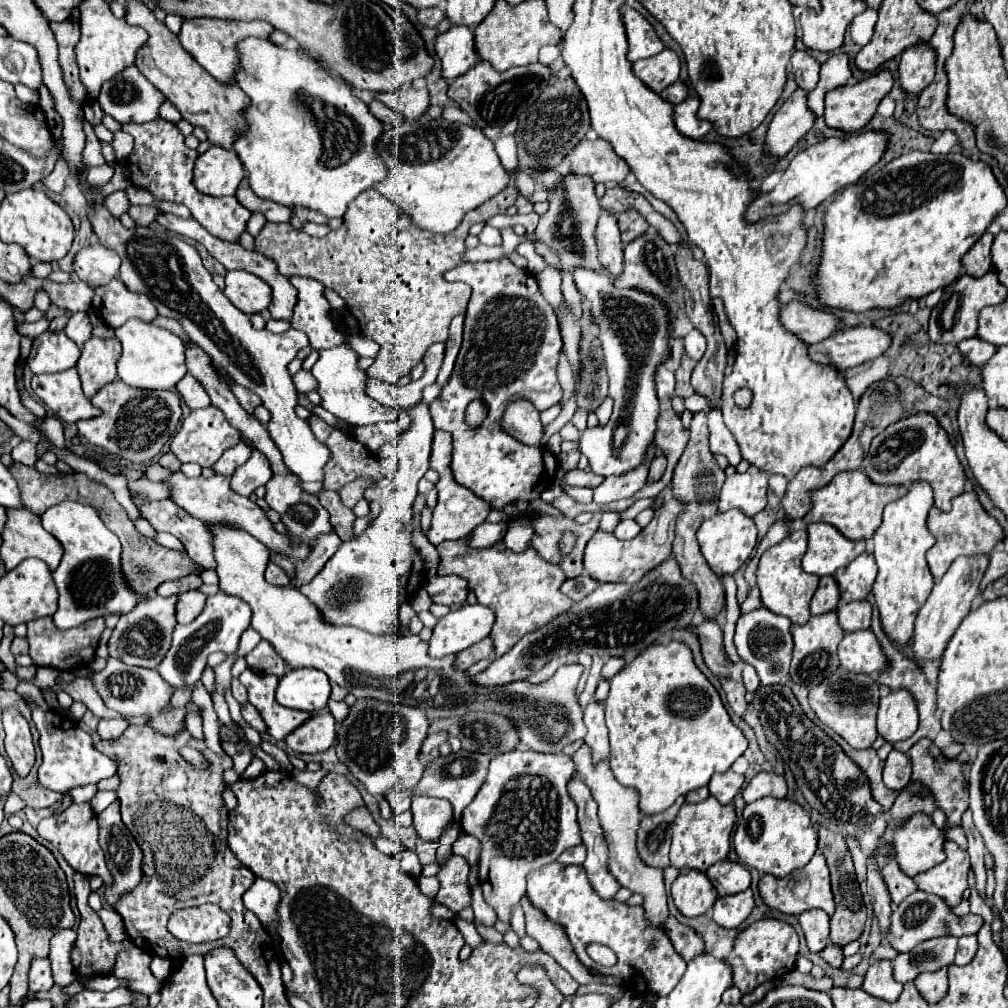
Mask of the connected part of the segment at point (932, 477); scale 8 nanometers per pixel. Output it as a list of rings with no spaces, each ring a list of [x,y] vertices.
[[[932,413],[908,415],[876,435],[862,469],[874,483],[880,485],[908,485],[918,479],[928,481],[934,489],[934,505],[942,511],[950,509],[952,497],[964,493],[966,483],[966,473],[956,457],[956,451]]]

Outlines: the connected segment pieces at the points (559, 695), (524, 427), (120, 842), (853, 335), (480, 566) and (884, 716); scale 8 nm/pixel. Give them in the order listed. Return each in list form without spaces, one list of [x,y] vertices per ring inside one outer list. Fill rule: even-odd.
[[[212,525],[212,531],[220,589],[250,605],[250,625],[276,649],[288,667],[320,669],[330,677],[330,681],[348,689],[348,693],[356,697],[374,697],[388,703],[420,707],[428,719],[458,719],[464,717],[466,711],[482,709],[504,713],[504,717],[514,721],[514,729],[520,733],[520,743],[538,753],[558,753],[566,745],[584,739],[586,727],[576,695],[582,665],[562,665],[550,679],[536,685],[530,681],[512,681],[510,685],[494,689],[478,685],[466,671],[454,667],[454,657],[432,659],[428,655],[428,643],[418,635],[378,637],[350,625],[328,623],[320,609],[296,587],[274,587],[266,583],[264,569],[270,553],[258,539],[234,527]]]
[[[516,401],[512,403],[502,419],[502,427],[512,433],[520,443],[540,447],[544,437],[544,425],[540,423],[540,413],[532,403]]]
[[[114,801],[108,809],[98,813],[98,825],[100,825],[98,841],[100,841],[100,847],[104,849],[106,865],[108,865],[110,873],[114,873],[114,885],[106,887],[106,901],[110,905],[114,905],[124,891],[130,891],[132,887],[136,887],[140,883],[140,879],[142,879],[142,851],[136,845],[134,837],[130,835],[130,831],[126,829],[126,825],[120,817],[120,801]]]
[[[850,327],[836,335],[810,345],[810,357],[824,365],[834,365],[840,371],[874,361],[890,349],[890,335],[878,327]]]
[[[470,535],[458,541],[444,541],[436,547],[440,555],[438,573],[458,575],[466,579],[468,589],[476,593],[478,603],[494,609],[496,623],[490,637],[494,639],[494,651],[498,657],[510,651],[526,633],[540,629],[542,625],[546,625],[546,621],[558,617],[558,613],[566,613],[566,609],[570,609],[570,605],[574,603],[560,591],[560,585],[566,581],[564,573],[556,565],[542,561],[532,545],[528,545],[526,551],[512,551],[500,539],[490,547],[478,549],[470,547],[468,541]]]
[[[906,689],[890,691],[886,697],[880,697],[878,705],[878,733],[890,741],[908,739],[918,727],[918,709],[914,699]]]

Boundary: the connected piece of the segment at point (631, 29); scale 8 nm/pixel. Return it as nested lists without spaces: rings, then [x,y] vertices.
[[[624,9],[622,19],[628,35],[628,45],[630,45],[628,49],[630,61],[654,57],[664,49],[664,43],[656,35],[654,27],[636,9]]]

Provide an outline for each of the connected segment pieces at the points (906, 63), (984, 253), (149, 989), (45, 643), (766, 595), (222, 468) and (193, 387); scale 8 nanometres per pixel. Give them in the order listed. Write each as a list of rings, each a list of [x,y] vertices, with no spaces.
[[[930,43],[912,45],[900,55],[900,85],[906,93],[918,95],[934,79],[934,49]]]
[[[984,233],[978,243],[964,255],[962,263],[964,263],[964,271],[972,277],[982,277],[986,275],[986,271],[992,269],[992,241],[994,235],[992,233]]]
[[[132,947],[128,951],[118,953],[114,975],[130,979],[130,989],[140,991],[144,995],[152,995],[160,991],[160,981],[150,973],[150,953]]]
[[[40,617],[36,621],[28,621],[28,643],[30,643],[30,657],[36,667],[52,667],[58,671],[72,671],[88,667],[94,657],[100,643],[100,635],[104,631],[104,617],[92,619],[80,627],[74,629],[58,629],[52,621],[52,617]]]
[[[804,529],[792,531],[784,541],[780,541],[778,545],[774,545],[772,549],[768,549],[758,565],[758,589],[760,589],[760,597],[762,597],[762,605],[768,607],[772,613],[776,615],[784,615],[788,617],[792,623],[804,625],[810,619],[810,599],[818,587],[818,579],[812,573],[802,571],[800,561],[806,553],[806,545],[808,545],[808,535]]]
[[[240,443],[240,445],[234,445],[234,447],[230,447],[222,457],[220,457],[220,461],[212,467],[216,473],[220,473],[220,475],[232,475],[240,465],[244,465],[248,459],[250,459],[250,449],[244,445],[244,443]]]
[[[184,375],[182,381],[176,385],[176,389],[190,409],[202,409],[202,407],[210,405],[208,393],[204,391],[204,387],[192,375]]]

